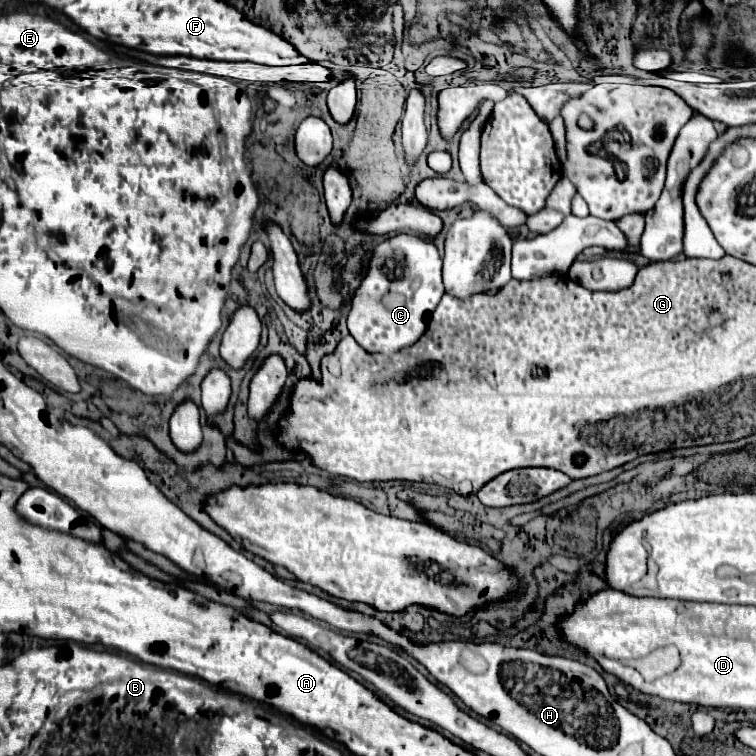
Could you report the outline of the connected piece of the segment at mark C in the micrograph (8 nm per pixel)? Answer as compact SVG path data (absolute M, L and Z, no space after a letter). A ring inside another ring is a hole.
M410 233L388 237L372 249L364 279L354 291L348 331L370 353L394 353L422 337L442 295L442 257L436 245L430 239Z

